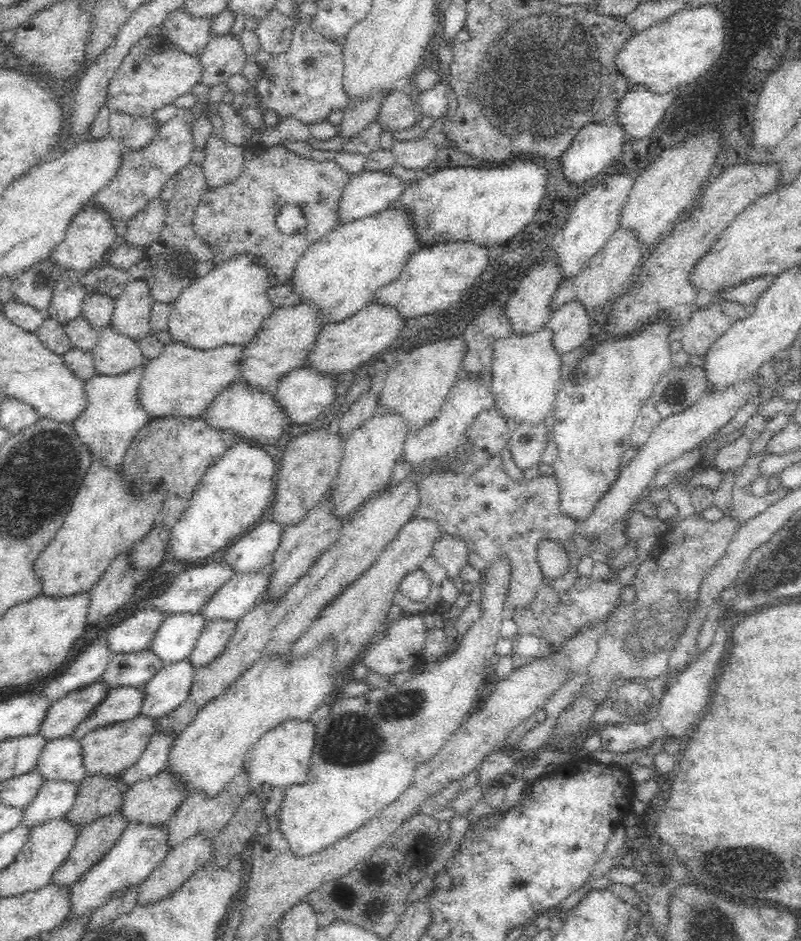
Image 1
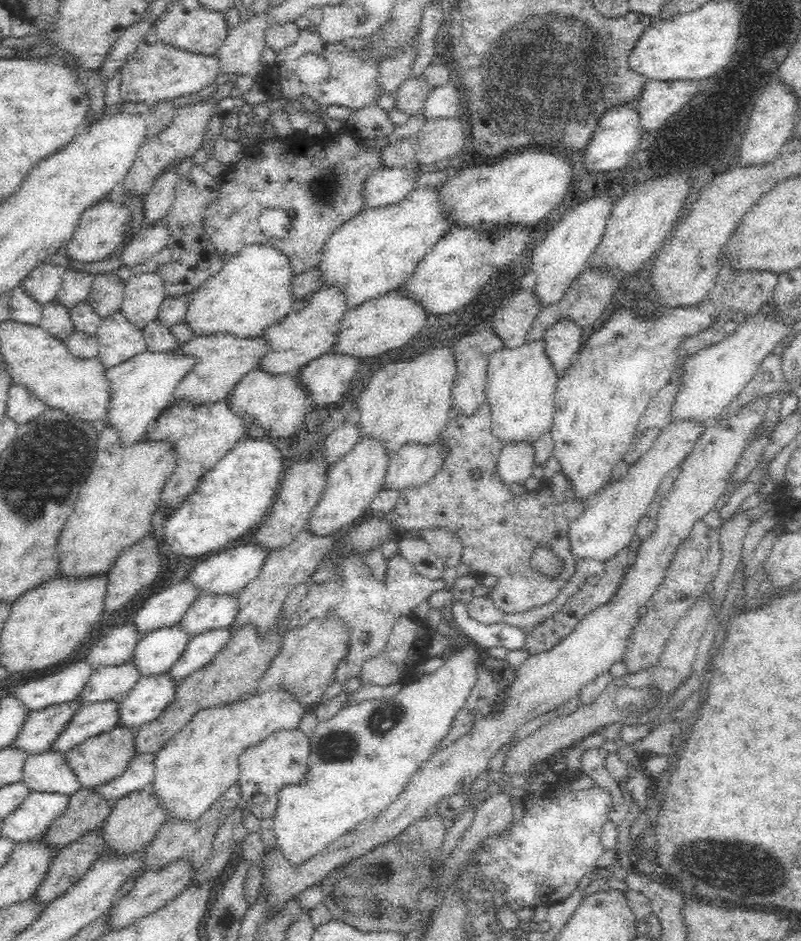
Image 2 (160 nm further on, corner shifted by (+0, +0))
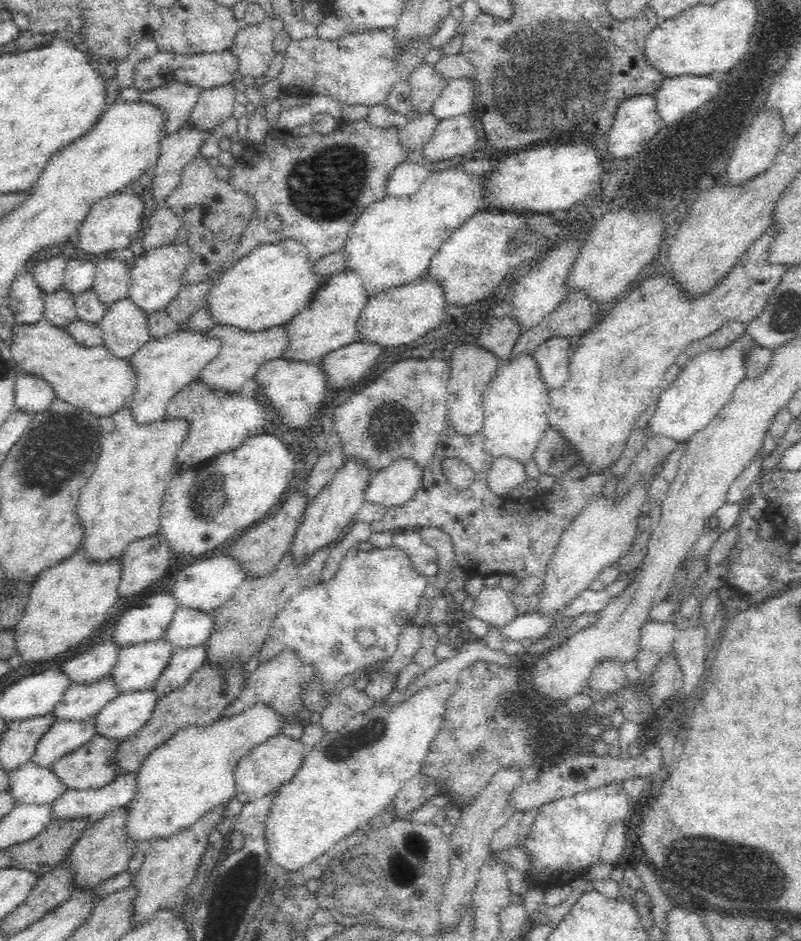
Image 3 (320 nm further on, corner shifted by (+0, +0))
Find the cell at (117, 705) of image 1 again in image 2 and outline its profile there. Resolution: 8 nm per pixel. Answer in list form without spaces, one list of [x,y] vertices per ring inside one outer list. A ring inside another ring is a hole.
[[[116,697],[84,703],[52,747],[66,752],[85,738],[120,726],[122,704],[124,704],[124,698],[116,699]]]

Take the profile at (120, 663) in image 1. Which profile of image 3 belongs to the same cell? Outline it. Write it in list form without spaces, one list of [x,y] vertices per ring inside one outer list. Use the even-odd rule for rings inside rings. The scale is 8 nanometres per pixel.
[[[114,675],[74,683],[52,713],[56,715],[56,720],[94,718],[110,700],[116,699],[116,696],[120,696],[120,687]]]

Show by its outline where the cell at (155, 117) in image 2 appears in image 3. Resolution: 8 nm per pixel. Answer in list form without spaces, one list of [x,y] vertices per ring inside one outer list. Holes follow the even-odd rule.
[[[173,83],[151,92],[140,94],[140,102],[151,104],[161,110],[163,116],[163,132],[172,134],[184,127],[189,110],[198,101],[201,90],[184,83]]]

